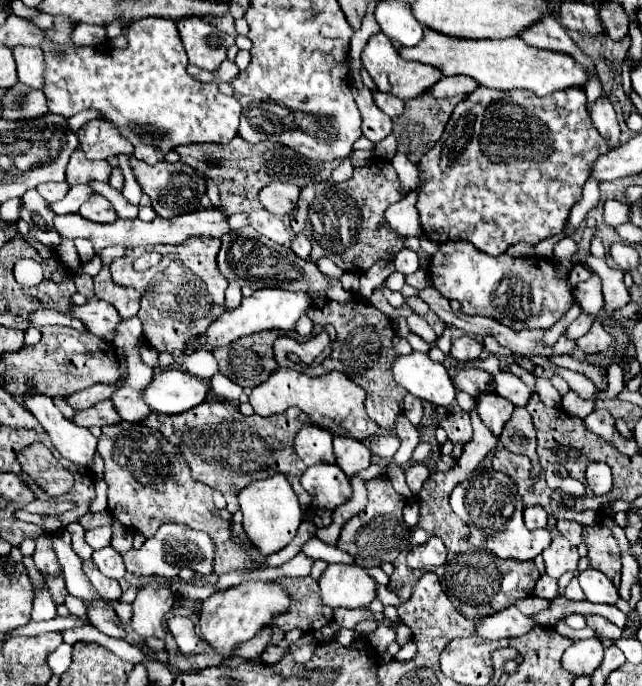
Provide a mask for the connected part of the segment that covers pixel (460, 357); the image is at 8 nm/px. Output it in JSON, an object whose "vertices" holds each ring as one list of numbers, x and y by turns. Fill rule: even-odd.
{"vertices":[[463,335,463,337,455,339,453,345,451,345,451,357,457,359,459,363,479,359,481,351,483,351,483,343,475,337,469,337,469,335]]}

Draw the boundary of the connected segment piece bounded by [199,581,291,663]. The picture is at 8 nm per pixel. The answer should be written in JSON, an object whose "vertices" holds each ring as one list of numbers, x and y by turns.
{"vertices":[[249,581,249,583,241,583,237,587,225,589,225,591,217,591,213,593,203,605,201,605,201,615,199,615,199,627,203,633,203,639,217,651,221,653,223,661,229,663,233,657,233,649,235,645,255,637,255,633,269,625,273,621,273,617,277,617,279,613,287,611,289,605,289,597,287,591,281,589,279,585,275,585,273,581]]}

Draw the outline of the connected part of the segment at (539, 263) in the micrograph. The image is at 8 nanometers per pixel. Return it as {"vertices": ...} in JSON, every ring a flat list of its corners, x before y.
{"vertices":[[469,241,441,243,439,251,431,257,429,277,443,297,461,303,463,313,491,317,515,331,549,329,575,301,567,279,557,279,555,267,547,259,513,259,507,253,491,257,475,249]]}

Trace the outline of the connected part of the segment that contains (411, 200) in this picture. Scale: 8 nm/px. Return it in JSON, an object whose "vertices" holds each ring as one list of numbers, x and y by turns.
{"vertices":[[417,189,411,191,405,199,393,203,385,217,391,229,395,229,395,233,403,235,403,237,421,237,421,229,419,229,419,219,417,219,417,209,415,209,415,197,417,197]]}

